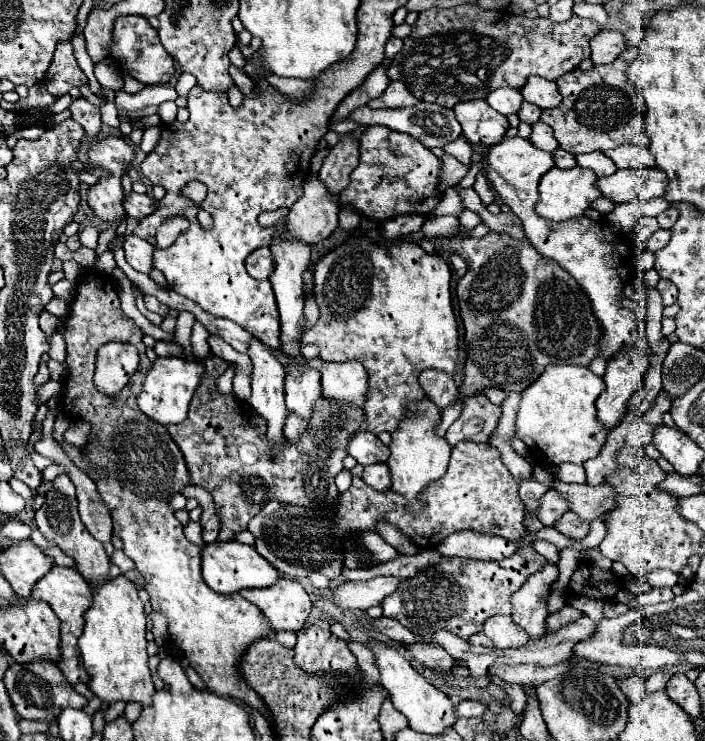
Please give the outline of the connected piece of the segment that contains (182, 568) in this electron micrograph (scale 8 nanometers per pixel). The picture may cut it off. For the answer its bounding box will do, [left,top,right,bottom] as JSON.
[63,272,273,716]

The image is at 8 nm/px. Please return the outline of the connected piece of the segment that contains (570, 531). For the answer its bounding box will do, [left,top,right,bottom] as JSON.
[555,512,591,540]

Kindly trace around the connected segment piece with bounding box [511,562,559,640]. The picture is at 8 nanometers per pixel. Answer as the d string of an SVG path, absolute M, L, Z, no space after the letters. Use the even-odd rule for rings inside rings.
M547 562L539 572L527 576L525 584L513 592L511 606L513 606L513 622L529 636L529 640L537 640L545 634L545 618L549 586L559 578L557 564Z

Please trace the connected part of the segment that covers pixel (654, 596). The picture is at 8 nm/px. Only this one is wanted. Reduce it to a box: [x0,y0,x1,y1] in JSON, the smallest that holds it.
[637,588,673,604]

